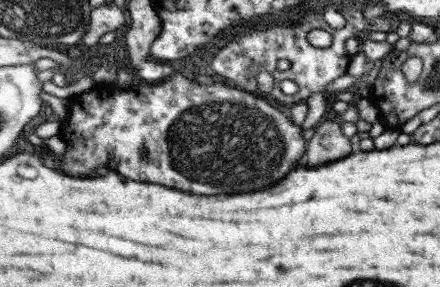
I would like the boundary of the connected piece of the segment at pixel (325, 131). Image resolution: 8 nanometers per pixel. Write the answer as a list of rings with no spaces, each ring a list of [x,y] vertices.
[[[326,121],[315,129],[310,138],[310,151],[306,151],[306,163],[310,167],[324,165],[348,157],[352,153],[352,145],[341,129],[339,121]]]

